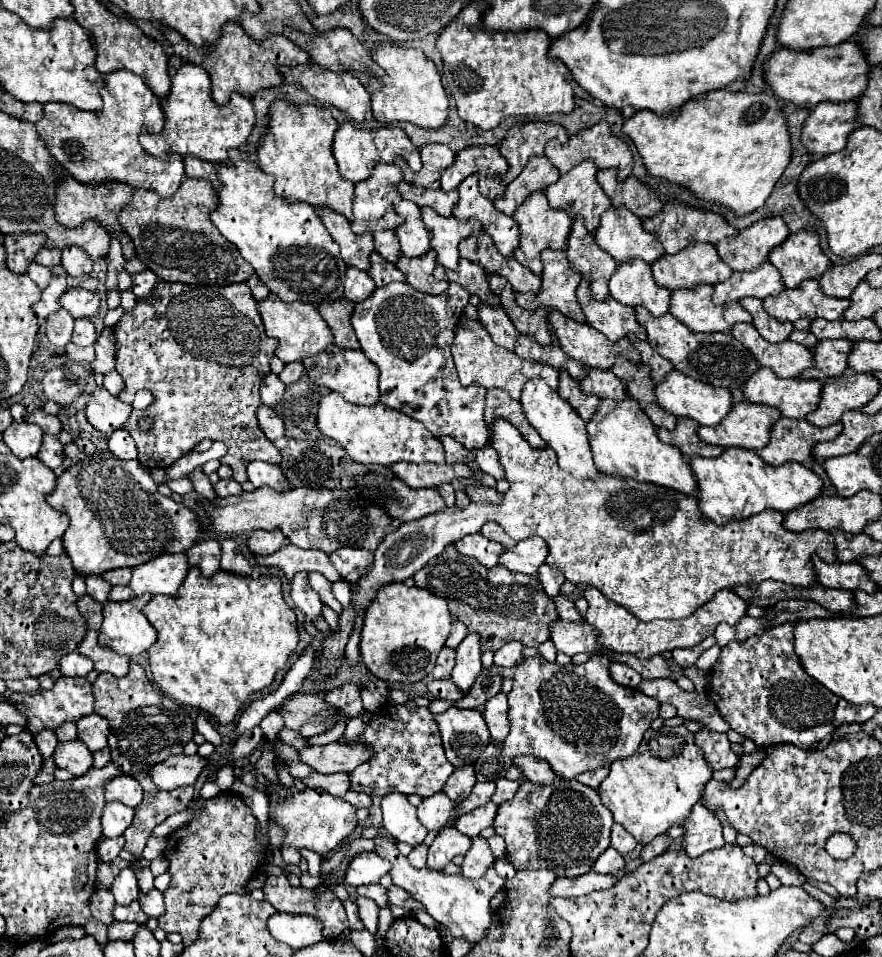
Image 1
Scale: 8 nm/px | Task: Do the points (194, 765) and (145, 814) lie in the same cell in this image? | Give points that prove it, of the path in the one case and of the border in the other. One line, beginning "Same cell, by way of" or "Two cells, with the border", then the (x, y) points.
Two cells, with the border (146, 777), (150, 779), (150, 782), (153, 782), (158, 788), (160, 788), (160, 790), (172, 791), (181, 787), (193, 786)

